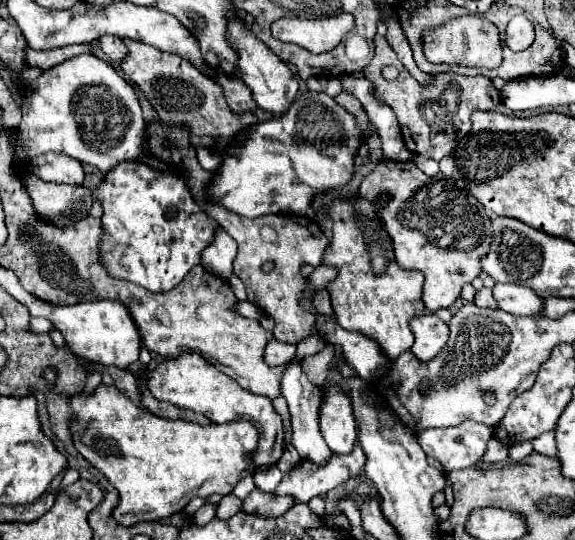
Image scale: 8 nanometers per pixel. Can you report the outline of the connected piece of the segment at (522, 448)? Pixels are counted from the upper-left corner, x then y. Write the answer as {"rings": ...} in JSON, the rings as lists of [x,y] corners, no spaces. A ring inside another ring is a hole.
{"rings":[[[529,441],[509,445],[509,457],[511,457],[513,461],[521,461],[521,459],[523,459],[523,457],[527,457],[531,451],[533,451],[533,447],[531,447],[531,443],[529,443]]]}

